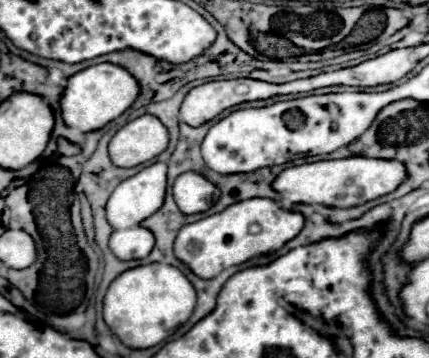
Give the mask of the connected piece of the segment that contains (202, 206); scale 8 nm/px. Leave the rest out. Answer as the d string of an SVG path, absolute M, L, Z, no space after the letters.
M185 172L173 184L173 198L183 214L197 214L209 210L219 200L219 190L201 174Z

